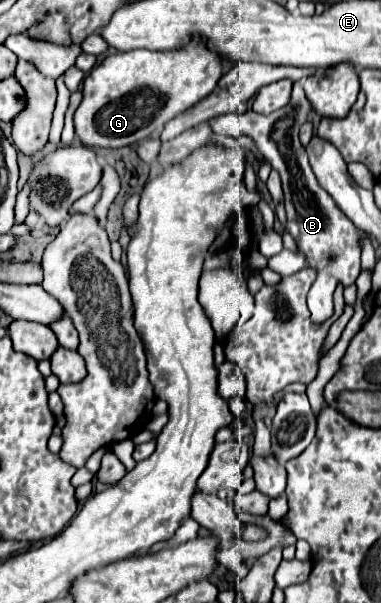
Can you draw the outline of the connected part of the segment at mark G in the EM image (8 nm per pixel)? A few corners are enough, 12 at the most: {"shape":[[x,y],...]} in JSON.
{"shape":[[205,38],[111,54],[83,80],[75,132],[121,148],[209,96]]}

